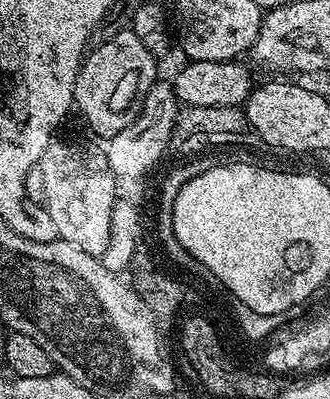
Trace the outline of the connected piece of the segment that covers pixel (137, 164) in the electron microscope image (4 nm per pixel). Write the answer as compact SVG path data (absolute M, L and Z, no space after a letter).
M164 78L154 80L136 109L137 116L135 112L128 126L119 130L119 134L108 137L106 144L109 145L104 145L105 157L118 181L137 180L140 176L147 175L160 162L169 139L174 139L178 111L179 101L173 93L172 83Z

